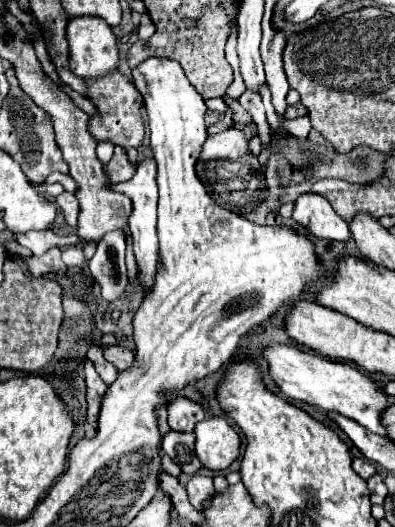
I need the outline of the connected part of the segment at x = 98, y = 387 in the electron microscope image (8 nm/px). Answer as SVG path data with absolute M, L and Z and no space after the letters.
M85 360L85 382L87 382L87 422L97 428L97 414L99 414L99 404L101 398L107 390L107 384L101 380L101 376L97 374L95 366L91 360Z

